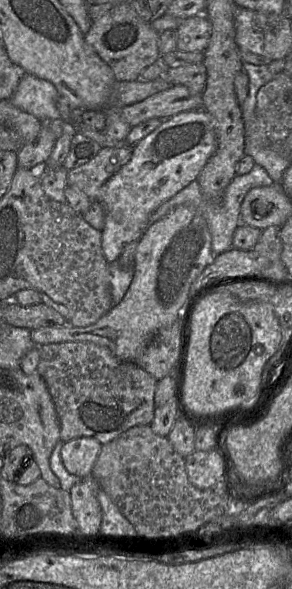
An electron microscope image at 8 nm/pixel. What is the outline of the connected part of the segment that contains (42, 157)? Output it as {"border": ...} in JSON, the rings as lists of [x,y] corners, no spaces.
{"border":[[[43,122],[34,140],[23,144],[17,152],[18,168],[30,170],[35,165],[46,162],[52,152],[55,142],[56,135],[48,127],[48,122]]]}

